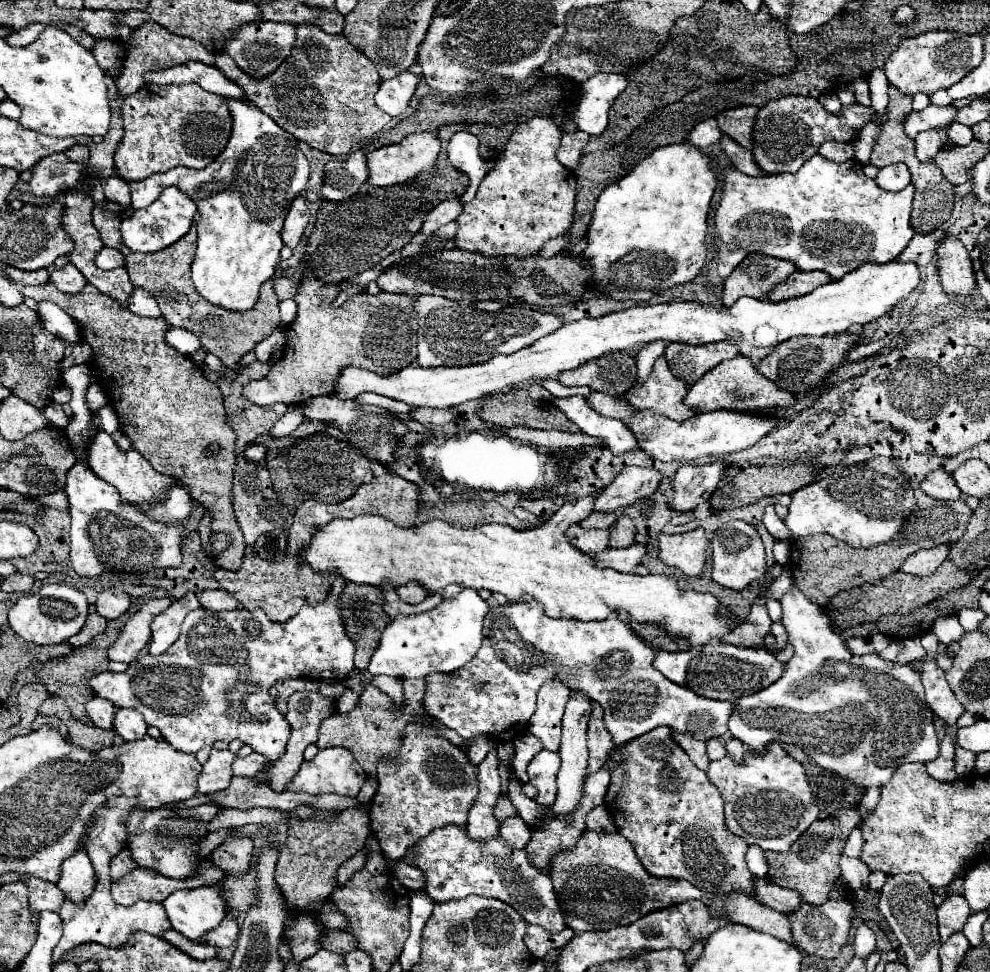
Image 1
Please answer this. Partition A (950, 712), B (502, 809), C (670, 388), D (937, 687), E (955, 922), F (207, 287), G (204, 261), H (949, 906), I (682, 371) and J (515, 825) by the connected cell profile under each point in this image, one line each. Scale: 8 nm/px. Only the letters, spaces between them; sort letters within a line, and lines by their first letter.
A D
B
C
E H
F G
I
J

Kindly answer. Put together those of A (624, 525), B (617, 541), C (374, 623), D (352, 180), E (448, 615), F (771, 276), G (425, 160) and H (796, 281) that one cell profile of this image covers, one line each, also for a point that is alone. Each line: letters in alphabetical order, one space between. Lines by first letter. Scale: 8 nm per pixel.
A B
C
D
E
F
G
H

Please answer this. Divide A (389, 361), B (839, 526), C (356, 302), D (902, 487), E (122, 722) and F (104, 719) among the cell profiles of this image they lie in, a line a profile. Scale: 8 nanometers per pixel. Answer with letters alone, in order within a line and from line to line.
A C
B D
E
F

